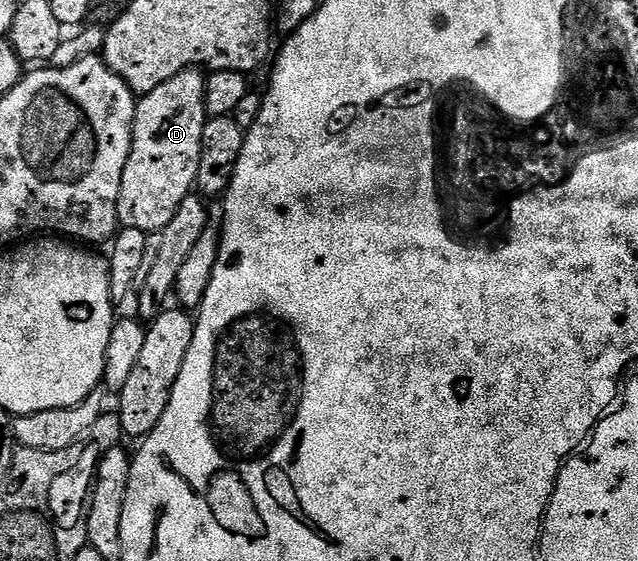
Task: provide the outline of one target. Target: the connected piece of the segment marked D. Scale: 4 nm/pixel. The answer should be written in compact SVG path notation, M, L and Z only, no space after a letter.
M191 68L164 80L160 88L141 95L134 107L132 148L124 176L120 180L118 220L122 226L140 228L140 232L157 234L176 216L180 200L195 189L198 181L200 148L206 123L206 74Z

